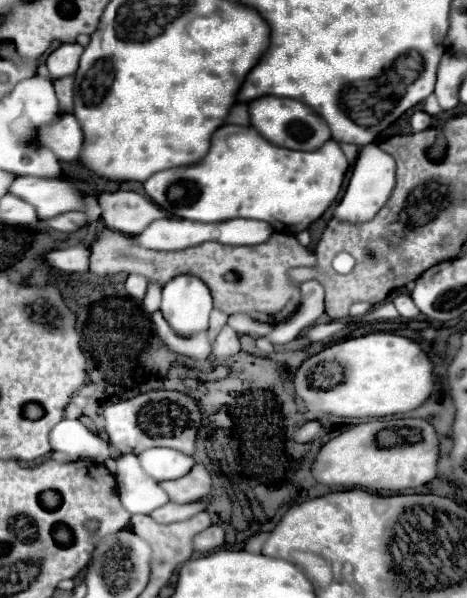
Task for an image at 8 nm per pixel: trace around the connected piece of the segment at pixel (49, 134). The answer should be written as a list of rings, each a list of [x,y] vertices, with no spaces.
[[[61,114],[53,122],[41,126],[35,140],[39,146],[49,148],[61,162],[75,162],[81,152],[83,134],[73,114]]]

